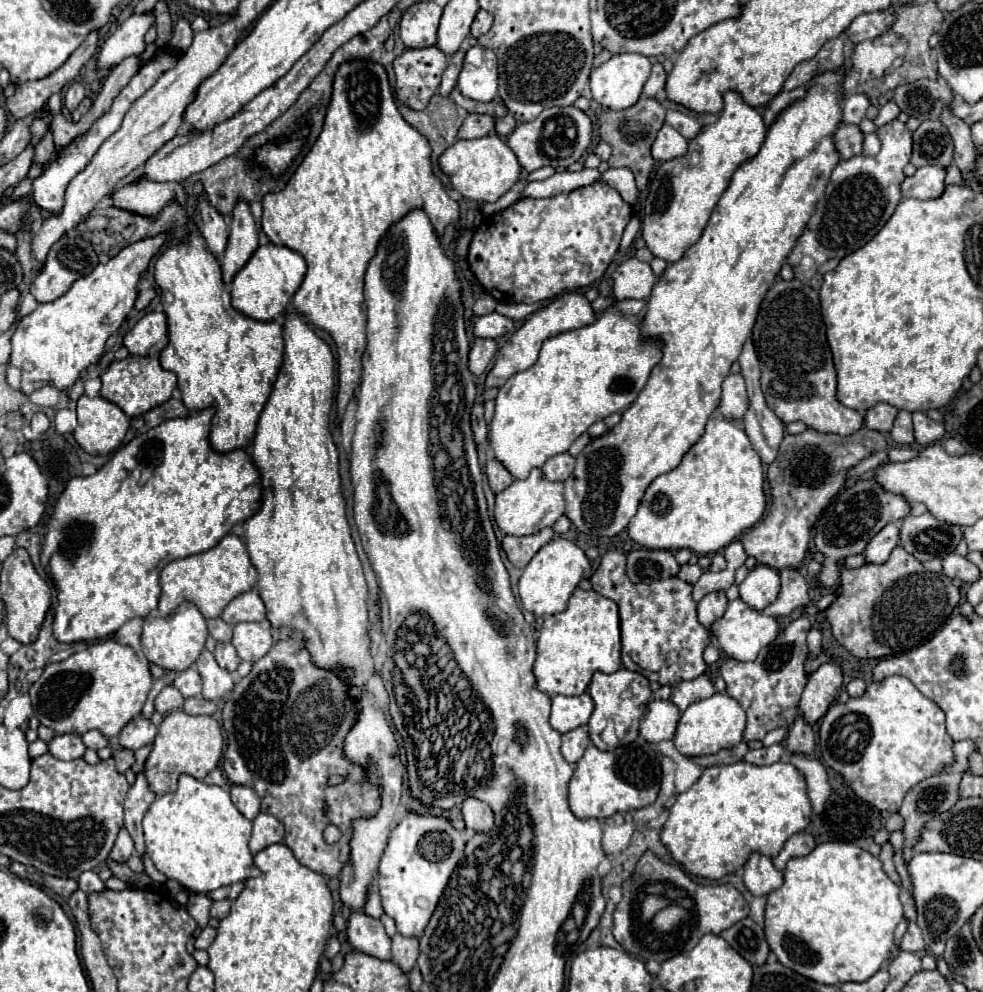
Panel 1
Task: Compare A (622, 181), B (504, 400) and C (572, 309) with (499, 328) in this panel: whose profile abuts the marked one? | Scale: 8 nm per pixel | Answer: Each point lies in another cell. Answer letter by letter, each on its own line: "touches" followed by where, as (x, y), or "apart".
A: apart
B: apart
C: touches (511, 332)

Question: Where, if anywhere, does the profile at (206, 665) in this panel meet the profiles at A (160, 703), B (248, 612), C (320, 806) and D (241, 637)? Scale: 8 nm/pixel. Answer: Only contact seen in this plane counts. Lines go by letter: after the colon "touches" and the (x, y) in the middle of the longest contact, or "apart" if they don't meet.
A: apart
B: apart
C: touches (229, 691)
D: apart

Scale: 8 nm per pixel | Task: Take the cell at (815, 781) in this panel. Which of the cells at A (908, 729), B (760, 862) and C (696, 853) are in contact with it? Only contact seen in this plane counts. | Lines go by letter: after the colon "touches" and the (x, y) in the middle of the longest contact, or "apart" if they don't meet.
A: touches (823, 762)
B: apart
C: touches (805, 783)

